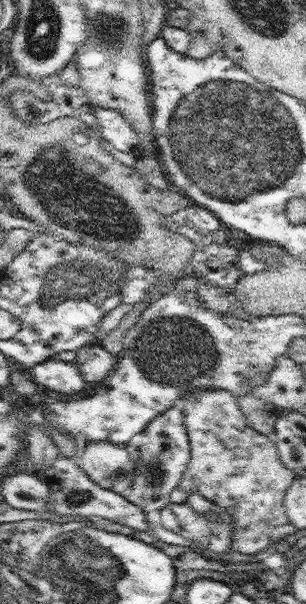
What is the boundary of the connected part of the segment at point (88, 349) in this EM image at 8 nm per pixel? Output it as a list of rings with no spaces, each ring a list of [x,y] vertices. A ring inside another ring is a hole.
[[[100,344],[86,345],[76,350],[77,356],[75,358],[75,365],[82,373],[86,382],[100,382],[107,378],[107,376],[115,369],[119,360],[119,356],[108,352]]]

